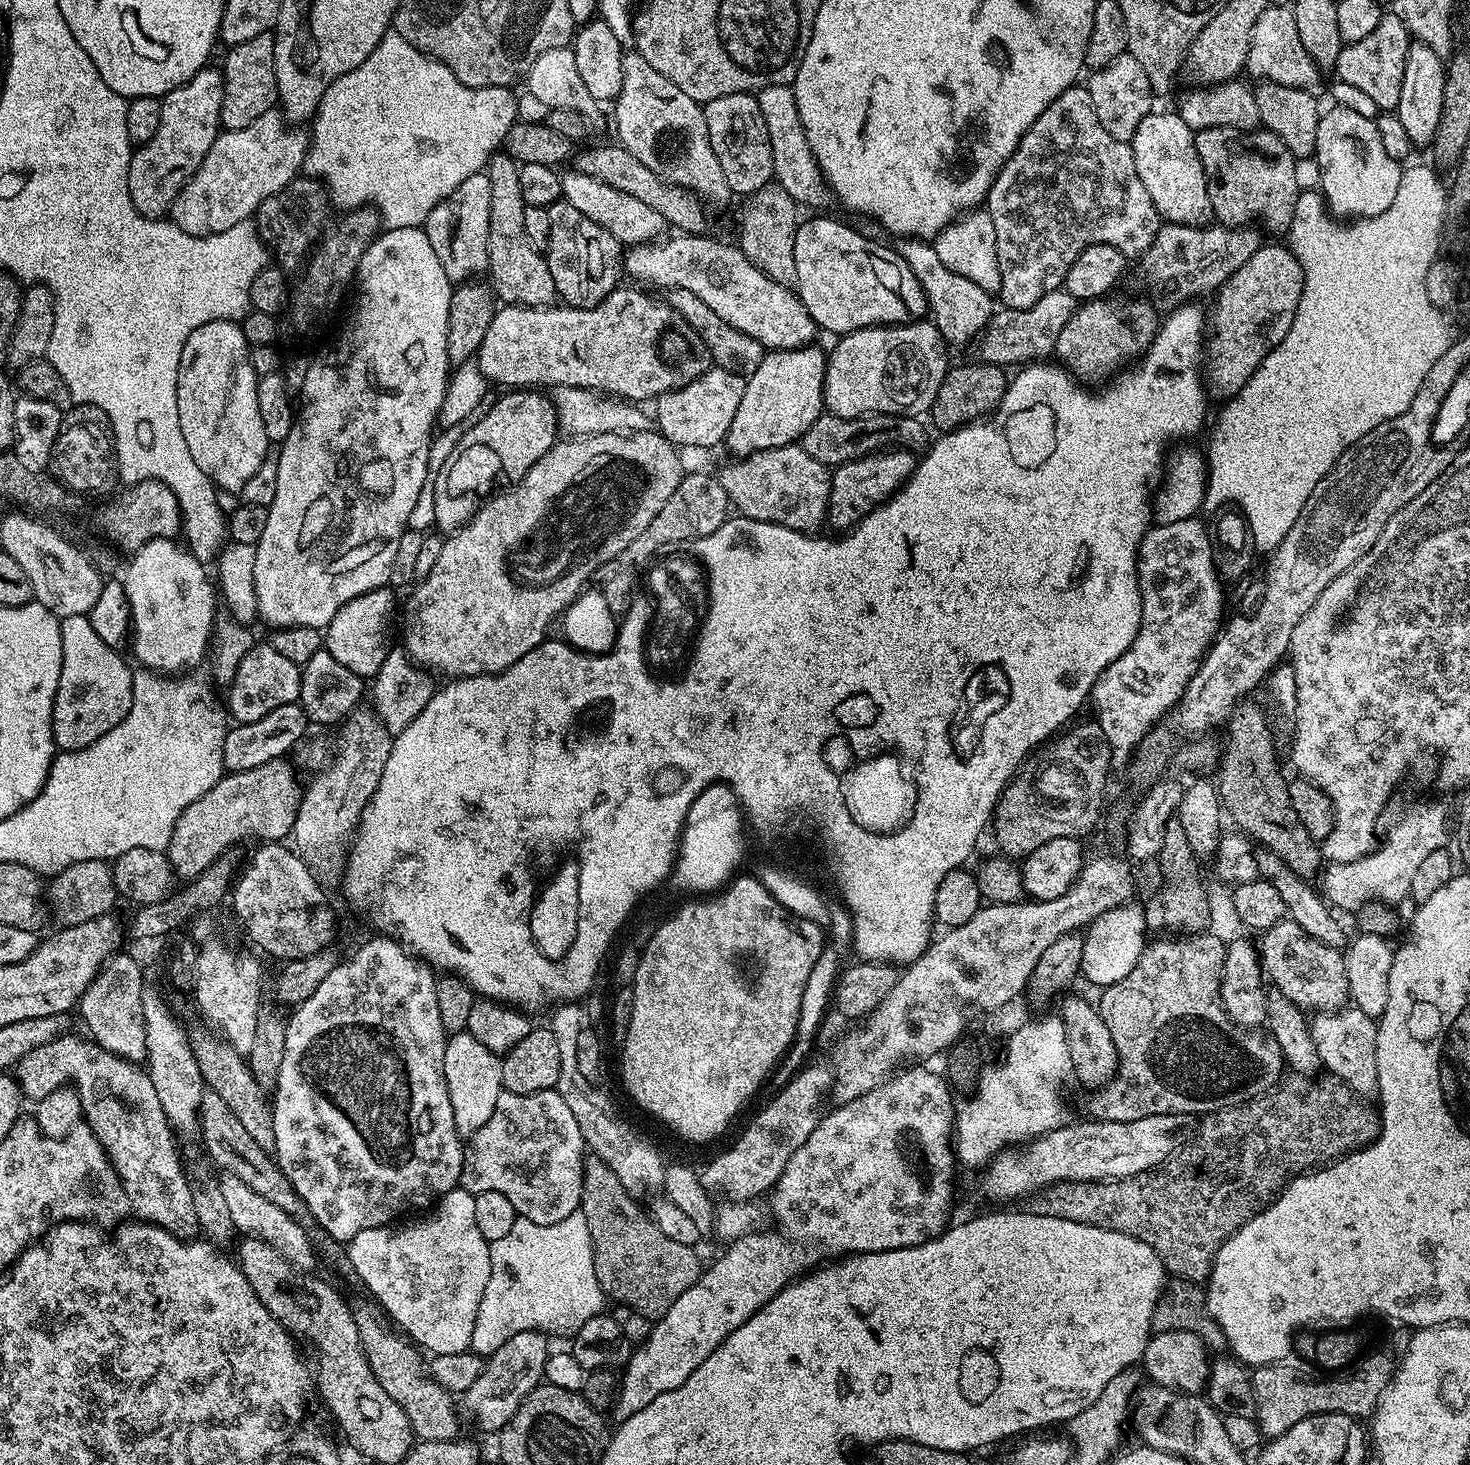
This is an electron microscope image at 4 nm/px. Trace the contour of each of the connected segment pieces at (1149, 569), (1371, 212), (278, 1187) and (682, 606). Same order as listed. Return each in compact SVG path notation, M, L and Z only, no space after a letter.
M1200 518L1183 520L1182 522L1170 522L1169 524L1156 524L1149 527L1148 532L1142 538L1140 549L1136 555L1136 578L1140 586L1140 597L1142 598L1142 618L1140 619L1140 629L1138 630L1134 642L1126 650L1124 654L1118 658L1114 658L1114 662L1110 662L1110 666L1106 666L1106 670L1102 670L1102 674L1094 682L1092 687L1092 695L1090 697L1090 708L1096 711L1094 716L1095 723L1102 726L1102 734L1106 734L1106 738L1112 743L1113 753L1120 752L1131 753L1140 747L1144 737L1157 727L1171 712L1173 706L1180 701L1181 694L1186 690L1186 686L1190 682L1190 678L1194 678L1194 674L1200 668L1200 662L1204 659L1205 652L1212 646L1213 640L1216 639L1221 627L1222 621L1225 619L1224 612L1224 588L1222 577L1217 569L1214 559L1214 545L1209 529L1204 528L1204 524Z
M1332 106L1329 112L1321 115L1316 131L1315 160L1320 167L1318 188L1333 217L1377 216L1390 206L1390 202L1394 202L1394 194L1398 194L1401 161L1386 154L1375 119L1362 118L1362 114L1354 110Z
M205 1091L201 1096L198 1132L199 1135L204 1135L205 1150L212 1156L220 1156L220 1164L224 1167L225 1173L242 1178L242 1182L246 1182L246 1186L250 1186L250 1190L262 1194L262 1198L270 1198L270 1202L274 1202L274 1206L278 1206L278 1210L286 1210L286 1214L297 1218L305 1215L306 1209L303 1202L300 1201L300 1195L296 1193L280 1165L269 1152L262 1150L262 1146L258 1146L258 1142L254 1142L254 1138L250 1138L250 1134L246 1134L246 1130L242 1130L238 1118L234 1118L230 1106L226 1106L226 1102L222 1102L222 1098L218 1098L218 1094Z
M684 540L684 548L680 548L680 542L662 546L648 570L643 588L648 620L644 620L644 632L640 632L640 668L656 688L676 688L676 684L684 684L692 676L700 644L704 644L704 628L708 628L708 616L712 616L712 596L716 596L712 592L712 568Z

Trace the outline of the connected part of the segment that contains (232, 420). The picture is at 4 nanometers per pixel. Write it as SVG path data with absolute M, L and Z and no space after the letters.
M237 321L206 322L206 326L198 326L198 330L194 330L194 334L190 334L190 338L186 338L186 346L182 346L182 358L178 362L176 397L178 398L178 426L182 426L182 438L186 438L186 446L190 449L190 458L194 458L194 466L198 466L198 470L202 470L202 474L209 476L221 493L239 494L242 486L246 486L246 482L254 474L254 470L258 470L258 466L262 466L264 459L270 455L270 441L266 438L266 426L262 426L262 413L258 410L258 377L250 362L250 345L244 337L243 327Z

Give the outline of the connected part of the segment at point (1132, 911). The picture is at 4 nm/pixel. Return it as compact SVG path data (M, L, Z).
M1136 902L1121 904L1118 908L1106 910L1098 919L1093 920L1083 933L1082 966L1080 976L1090 983L1097 984L1097 989L1109 988L1114 982L1122 982L1134 966L1146 947L1144 935L1148 932L1148 920Z

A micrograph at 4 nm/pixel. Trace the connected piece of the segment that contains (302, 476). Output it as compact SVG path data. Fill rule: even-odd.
M423 227L389 228L381 231L376 240L370 242L366 254L362 254L356 267L354 295L351 297L352 309L348 312L348 321L345 322L344 329L337 334L336 341L316 361L308 364L302 389L304 405L301 408L299 405L290 434L284 439L284 443L279 445L278 487L274 502L267 508L266 530L262 530L262 538L255 544L254 594L258 602L258 616L261 621L272 624L273 629L314 626L324 630L344 603L388 584L390 566L394 566L394 553L398 550L398 538L402 538L408 528L410 510L414 510L418 494L422 494L422 486L430 480L428 451L432 445L439 407L446 396L450 375L446 342L453 287L453 281L446 278L446 270L442 270L442 262L438 262L438 254L434 254L434 246L430 246L430 238L424 233Z

